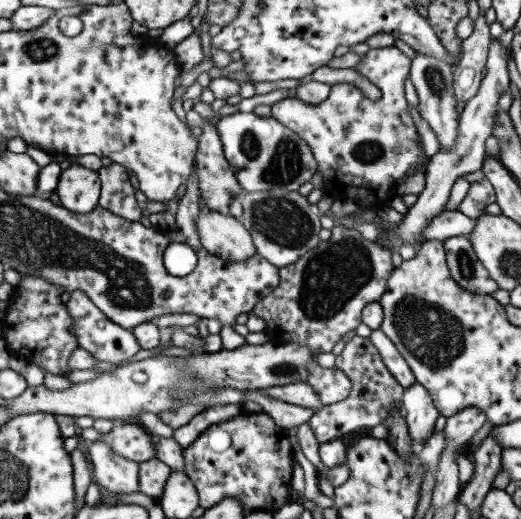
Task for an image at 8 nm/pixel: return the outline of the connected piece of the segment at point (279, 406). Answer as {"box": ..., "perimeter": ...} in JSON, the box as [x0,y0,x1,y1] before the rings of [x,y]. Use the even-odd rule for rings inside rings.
{"box":[243,390,316,428],"perimeter":[[[248,390],[247,393],[243,394],[243,401],[244,403],[251,401],[260,405],[262,408],[261,412],[274,420],[274,423],[281,428],[289,428],[308,423],[308,418],[316,412],[316,410],[310,410],[304,407],[298,407],[298,405],[285,403],[284,401],[271,399],[259,393],[258,390]]]}

